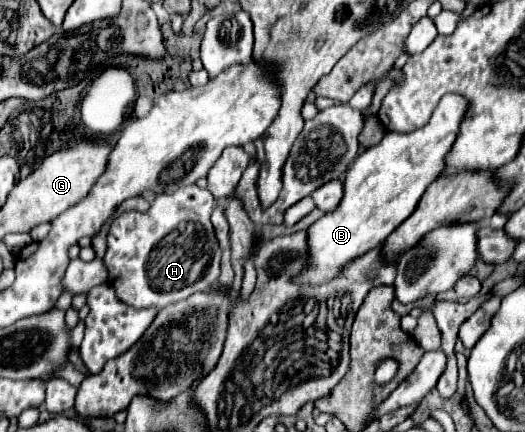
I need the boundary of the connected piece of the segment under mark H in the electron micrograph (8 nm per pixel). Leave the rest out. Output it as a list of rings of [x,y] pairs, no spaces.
[[[197,185],[157,195],[147,213],[127,211],[113,219],[107,237],[105,265],[117,297],[133,307],[165,307],[197,291],[213,287],[219,279],[221,249],[209,221],[215,197]]]

